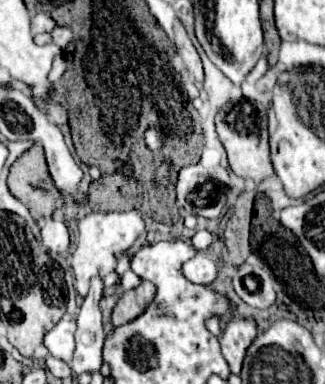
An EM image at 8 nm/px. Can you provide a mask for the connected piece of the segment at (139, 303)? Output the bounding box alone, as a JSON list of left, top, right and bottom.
[112,280,152,328]

